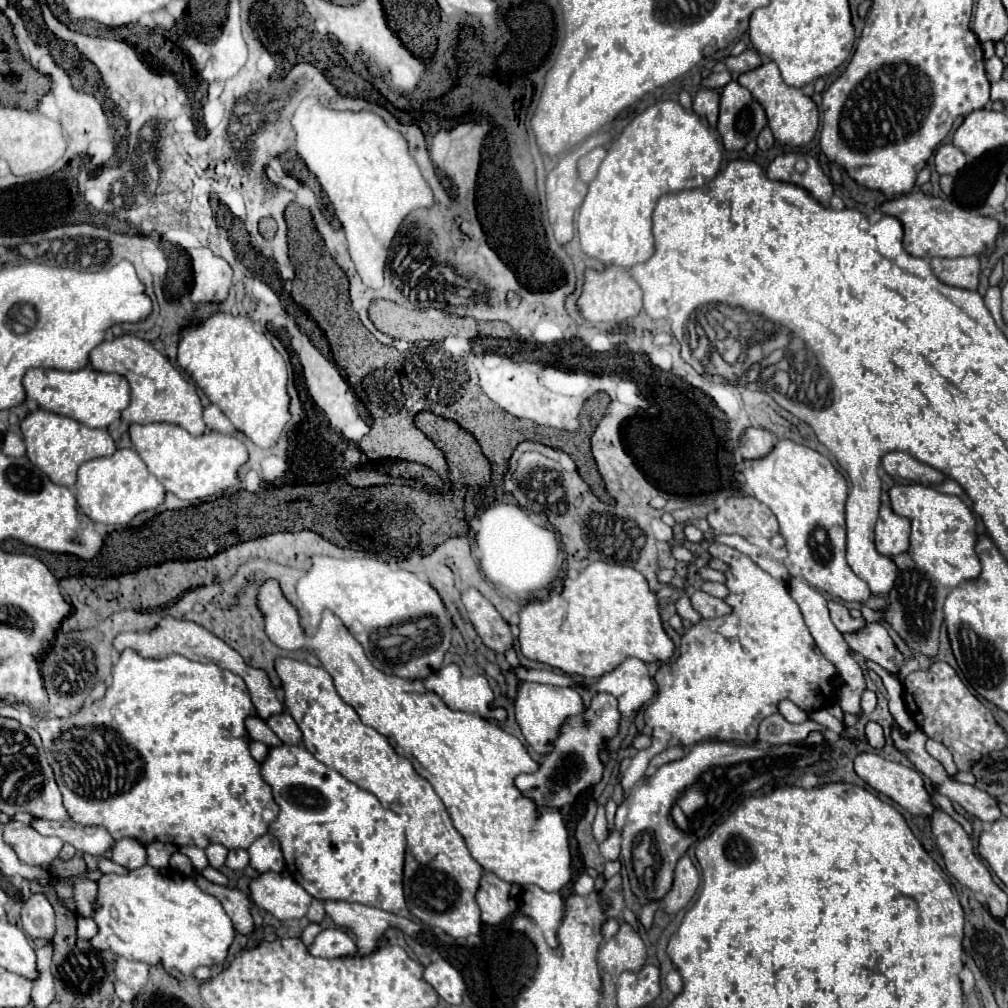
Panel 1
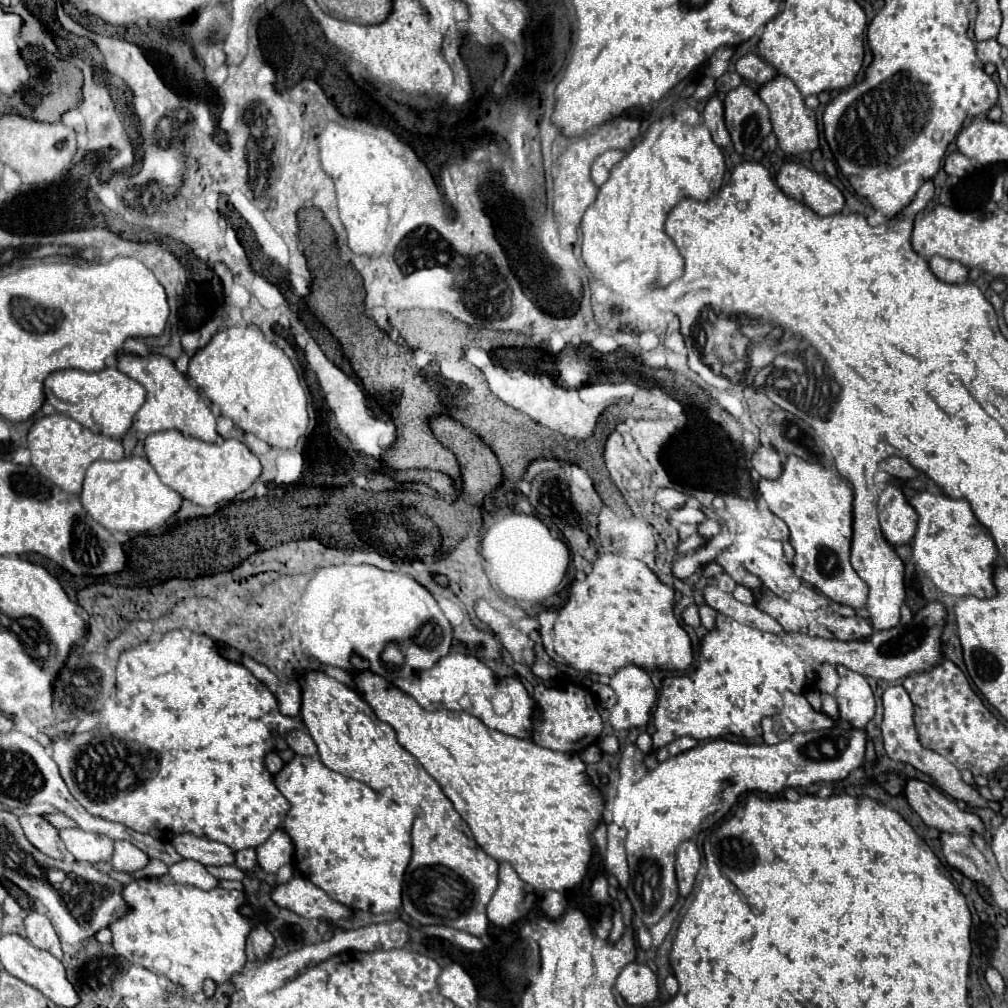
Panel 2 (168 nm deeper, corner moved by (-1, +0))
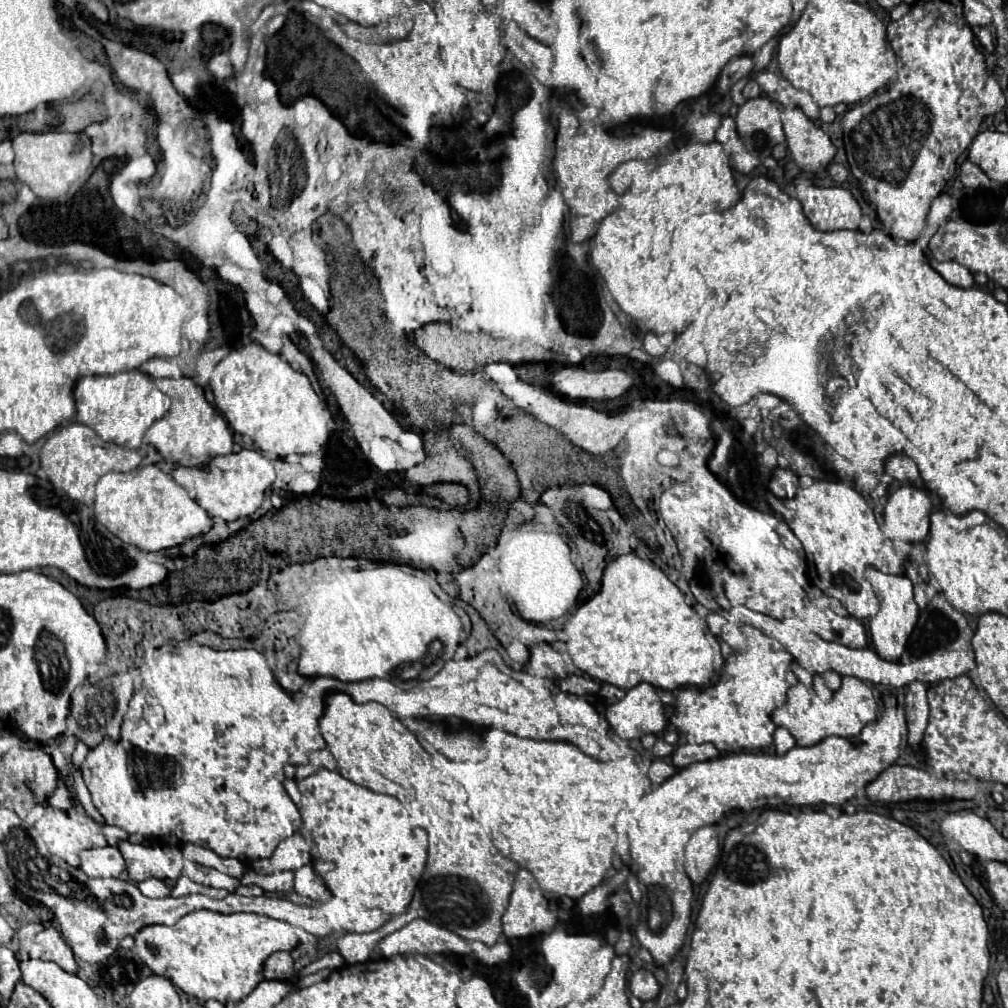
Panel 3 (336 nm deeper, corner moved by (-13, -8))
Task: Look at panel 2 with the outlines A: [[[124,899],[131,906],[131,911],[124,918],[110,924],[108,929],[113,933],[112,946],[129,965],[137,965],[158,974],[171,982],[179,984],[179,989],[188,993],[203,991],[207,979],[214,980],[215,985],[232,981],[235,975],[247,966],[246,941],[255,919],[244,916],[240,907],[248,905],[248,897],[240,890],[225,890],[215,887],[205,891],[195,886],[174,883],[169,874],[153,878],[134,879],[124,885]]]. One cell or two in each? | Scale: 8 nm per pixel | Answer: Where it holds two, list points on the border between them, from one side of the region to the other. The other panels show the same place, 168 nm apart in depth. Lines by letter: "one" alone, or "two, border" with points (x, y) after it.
A: one

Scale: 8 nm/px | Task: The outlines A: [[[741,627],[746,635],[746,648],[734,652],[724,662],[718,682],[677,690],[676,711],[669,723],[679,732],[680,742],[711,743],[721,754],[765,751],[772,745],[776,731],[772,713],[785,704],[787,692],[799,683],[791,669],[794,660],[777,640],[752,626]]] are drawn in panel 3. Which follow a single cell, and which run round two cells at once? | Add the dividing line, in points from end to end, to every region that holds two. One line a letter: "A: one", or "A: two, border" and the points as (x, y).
A: one

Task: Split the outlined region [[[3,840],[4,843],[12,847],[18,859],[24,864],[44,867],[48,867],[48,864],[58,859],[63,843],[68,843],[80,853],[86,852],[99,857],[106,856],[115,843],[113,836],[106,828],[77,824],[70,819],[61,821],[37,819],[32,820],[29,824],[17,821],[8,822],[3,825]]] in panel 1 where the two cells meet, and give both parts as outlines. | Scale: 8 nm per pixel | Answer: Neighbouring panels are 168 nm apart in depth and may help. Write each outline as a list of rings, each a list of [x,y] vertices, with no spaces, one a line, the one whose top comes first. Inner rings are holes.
[[[32,820],[32,828],[43,836],[55,836],[63,843],[93,856],[103,857],[110,852],[115,843],[113,836],[102,826],[82,825],[69,820]]]
[[[8,822],[3,825],[4,843],[12,847],[24,864],[44,866],[58,859],[63,842],[55,836],[43,836],[32,828],[31,823]]]

